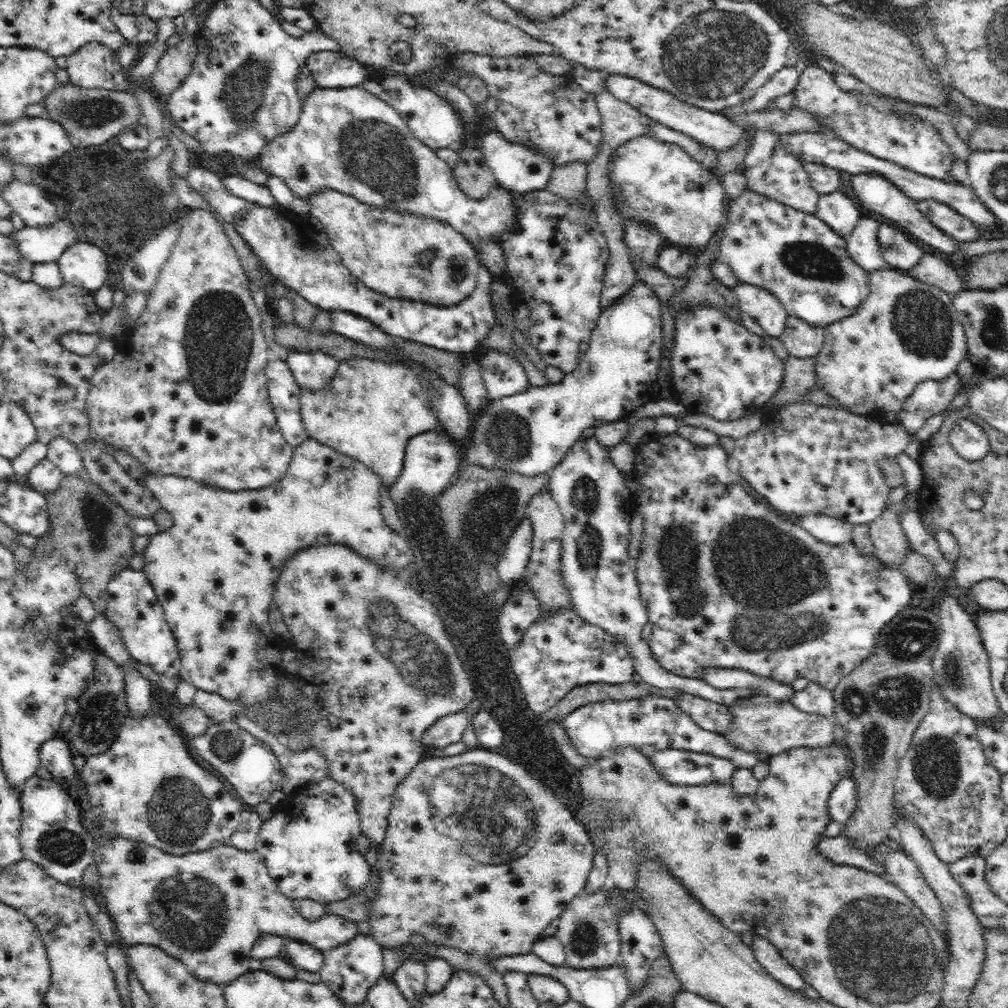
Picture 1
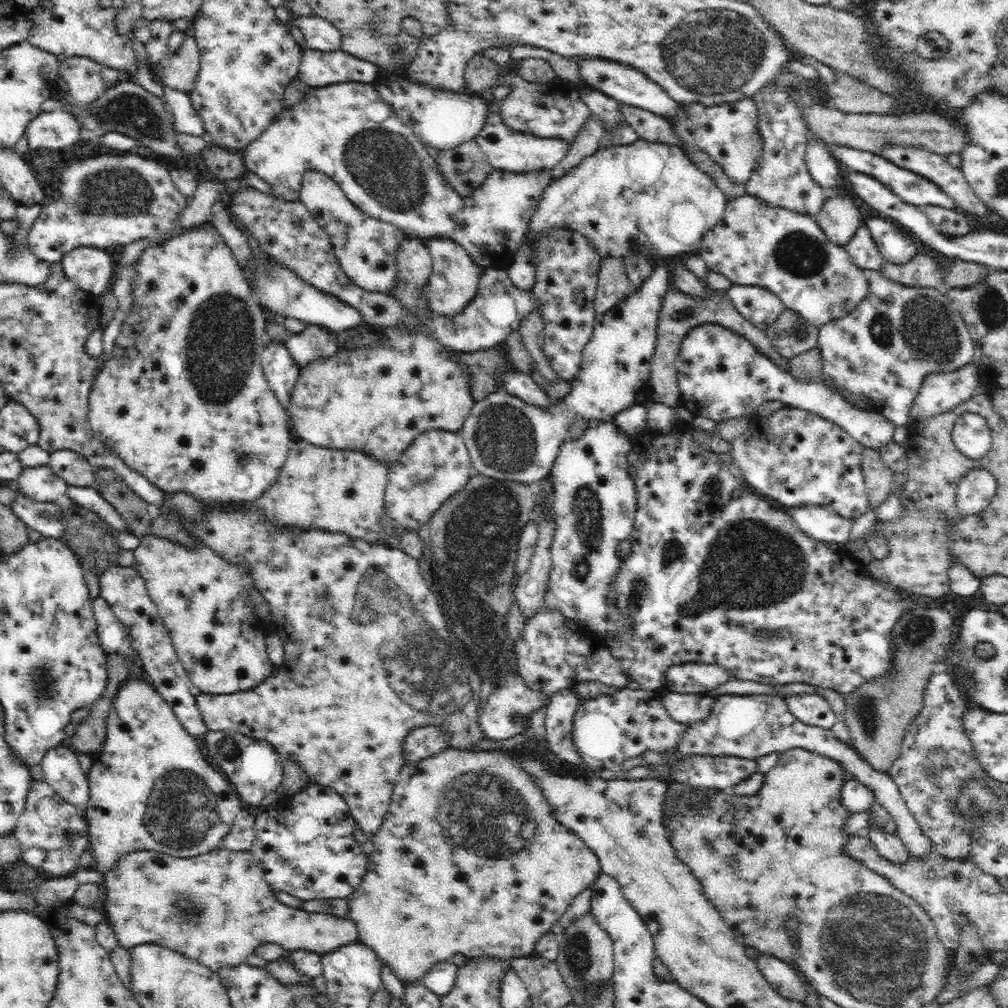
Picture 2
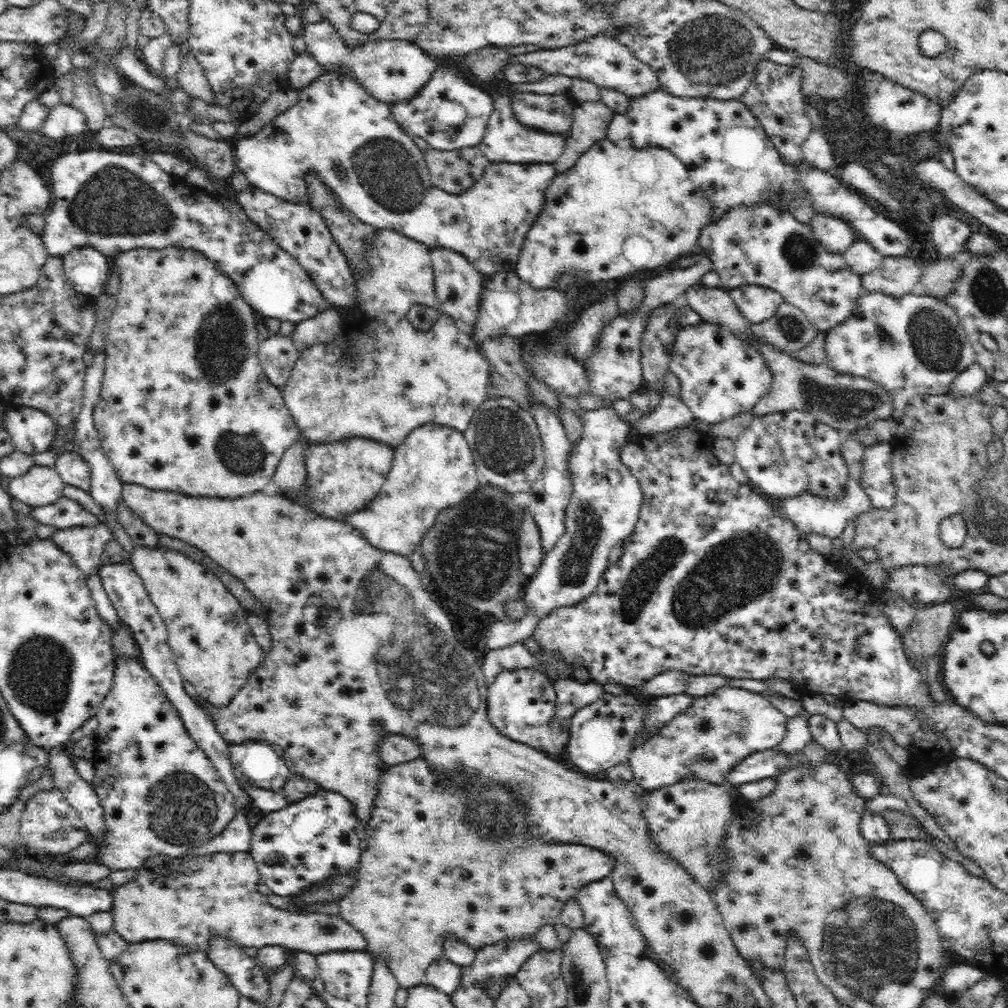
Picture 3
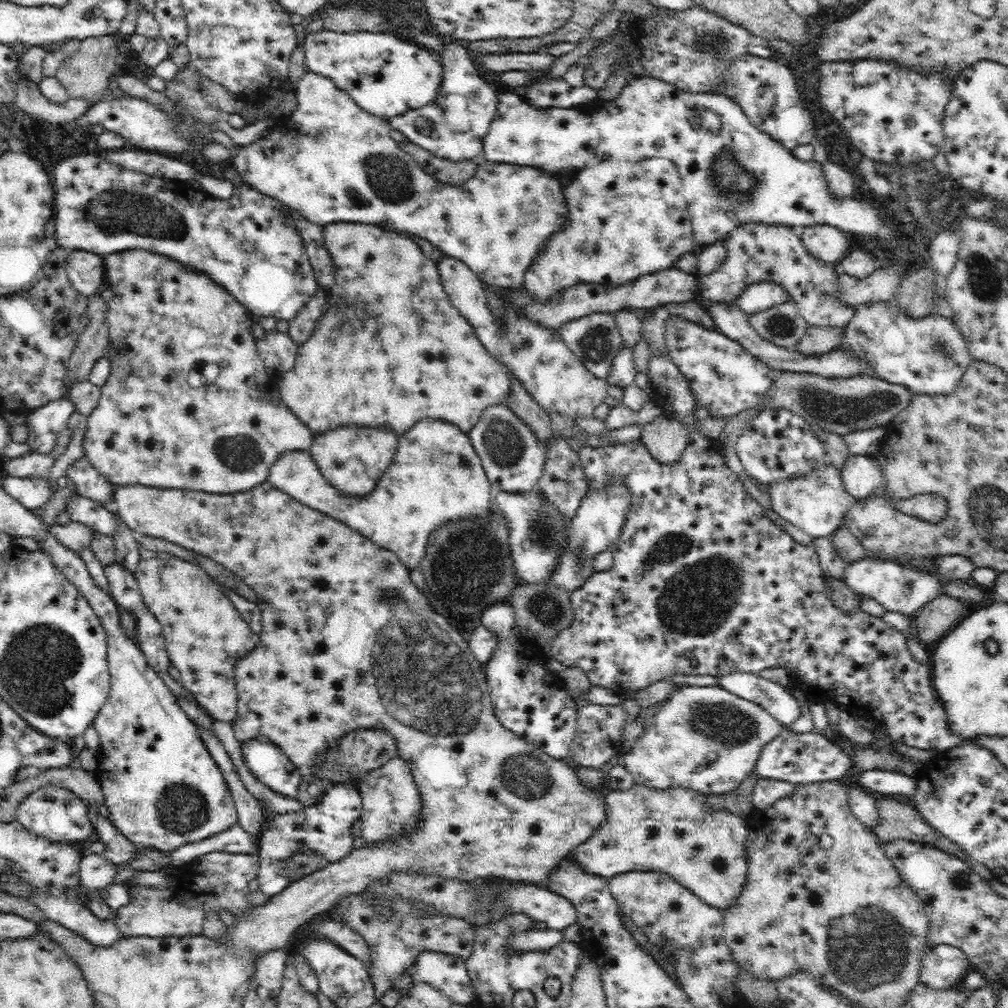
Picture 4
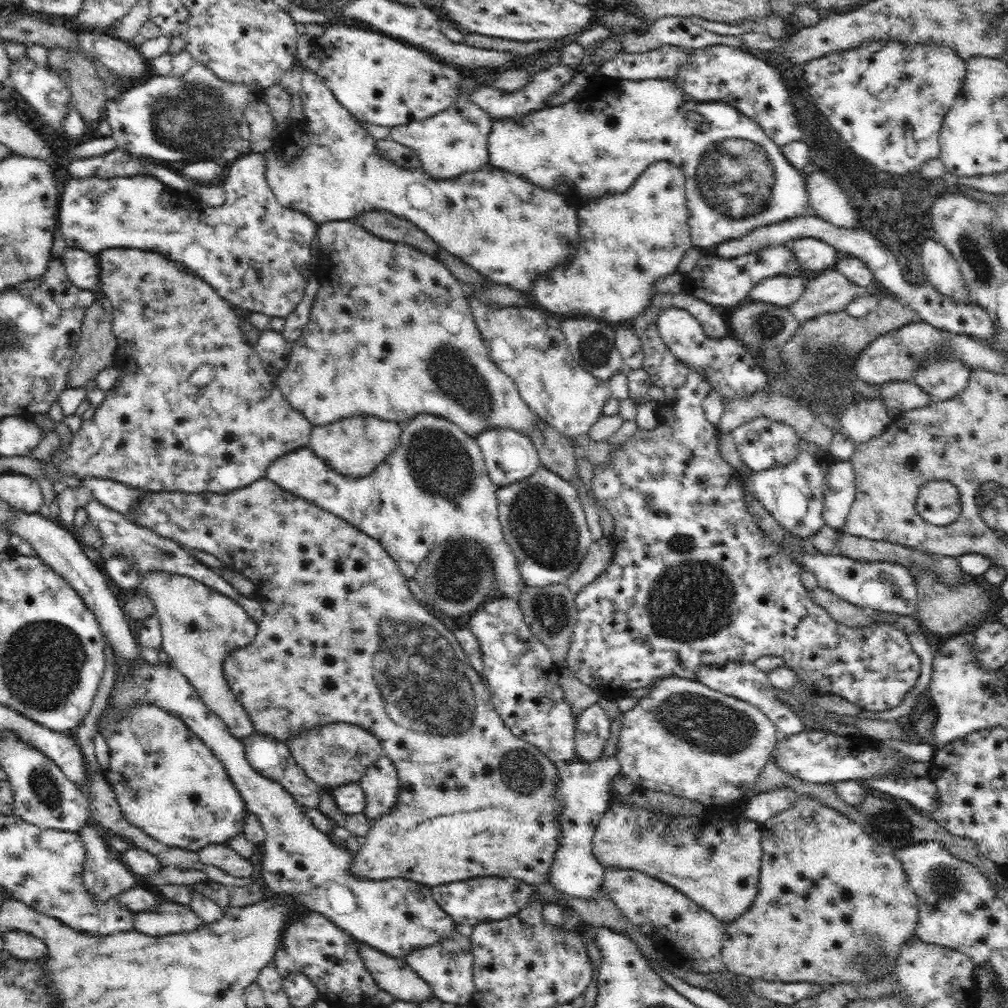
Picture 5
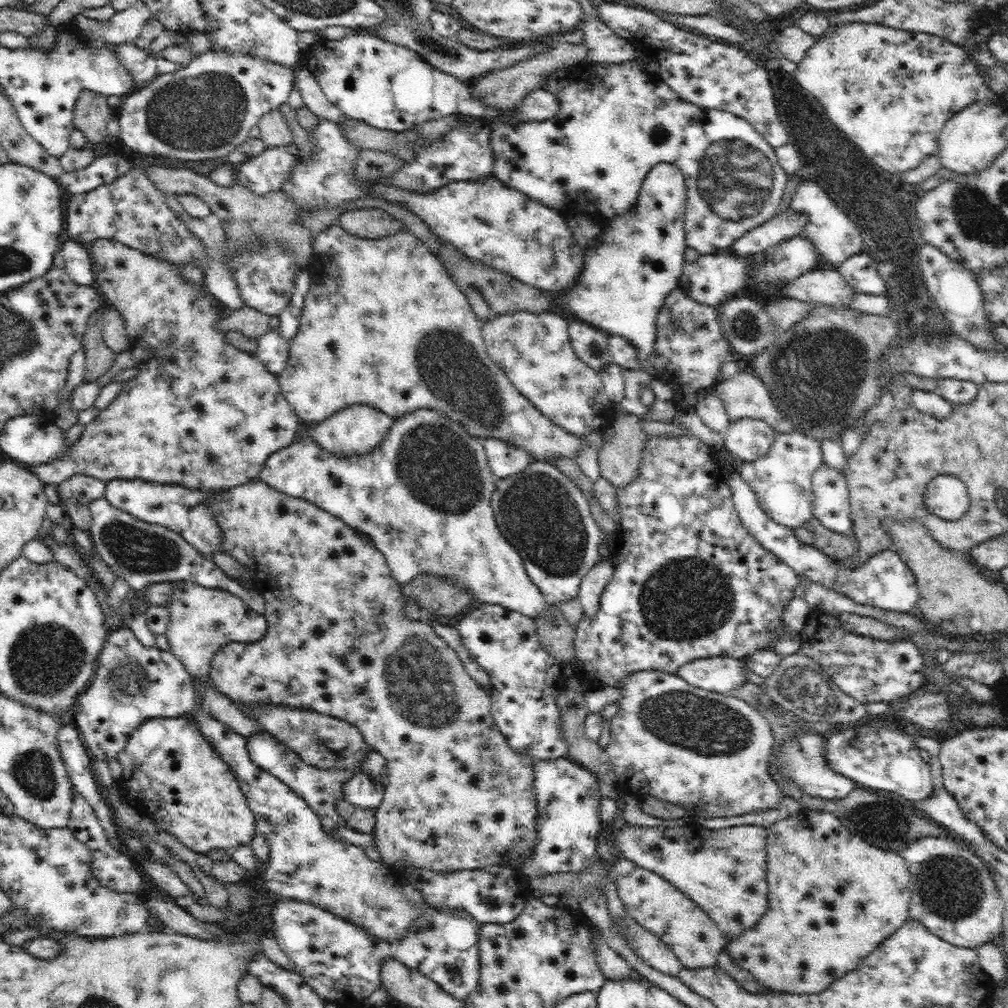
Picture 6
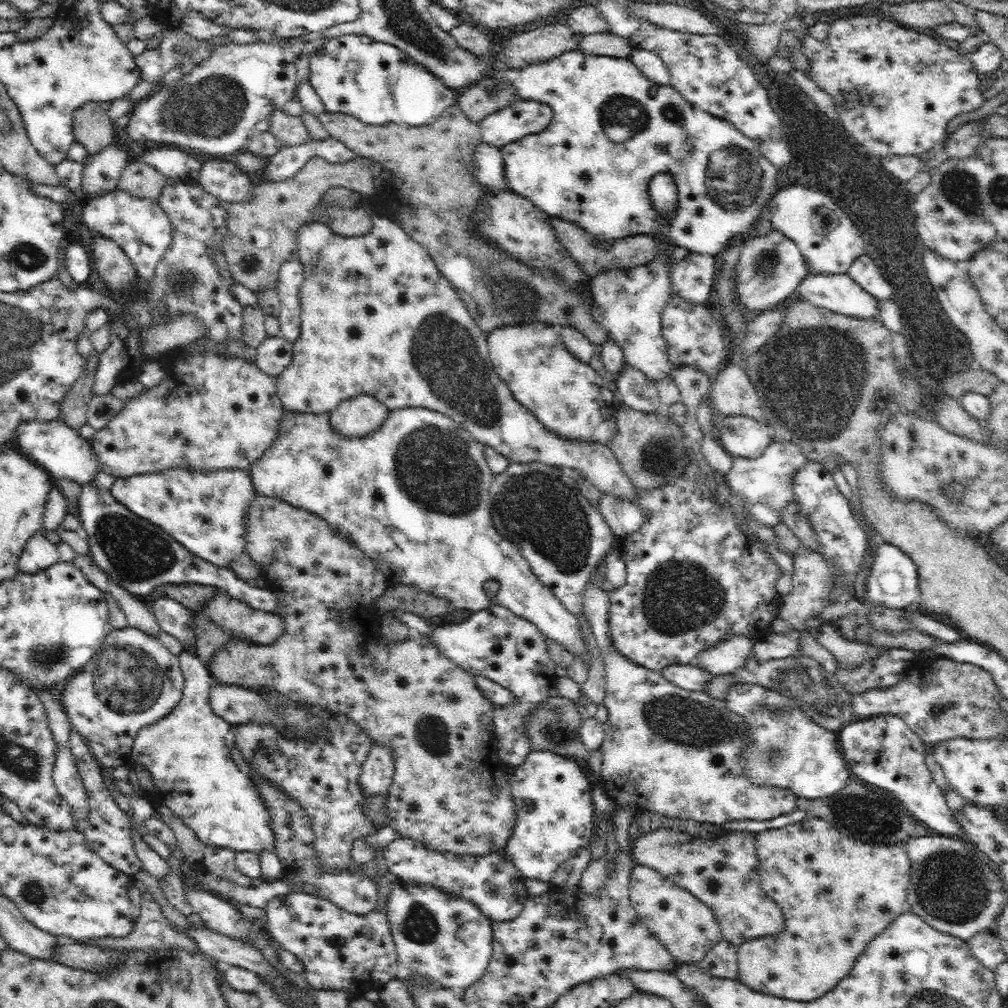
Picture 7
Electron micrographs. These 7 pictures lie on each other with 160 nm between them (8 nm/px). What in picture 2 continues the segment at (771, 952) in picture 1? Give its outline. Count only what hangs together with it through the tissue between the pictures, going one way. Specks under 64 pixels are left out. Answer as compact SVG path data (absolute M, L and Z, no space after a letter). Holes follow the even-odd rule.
M768 953L760 954L756 961L762 974L776 992L784 998L805 1002L808 983L803 981L804 977L793 965Z

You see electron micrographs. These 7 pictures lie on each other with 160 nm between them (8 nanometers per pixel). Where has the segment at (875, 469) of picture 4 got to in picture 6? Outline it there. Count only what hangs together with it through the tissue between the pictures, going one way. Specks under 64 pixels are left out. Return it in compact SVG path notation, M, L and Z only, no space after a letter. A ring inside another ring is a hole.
M825 463L811 478L813 516L830 530L855 536L850 518L849 486L843 472Z

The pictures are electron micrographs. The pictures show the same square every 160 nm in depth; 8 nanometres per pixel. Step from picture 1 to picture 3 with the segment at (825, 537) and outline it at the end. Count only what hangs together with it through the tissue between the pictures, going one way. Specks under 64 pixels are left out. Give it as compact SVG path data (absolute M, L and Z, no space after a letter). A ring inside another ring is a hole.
M849 478L843 497L828 499L828 497L820 495L802 493L792 498L785 498L782 510L784 516L790 519L801 533L816 532L833 539L838 538L844 532L844 528L846 528L846 524L848 524L850 518L857 517L871 508L871 500L866 491L861 487L860 482L855 478Z

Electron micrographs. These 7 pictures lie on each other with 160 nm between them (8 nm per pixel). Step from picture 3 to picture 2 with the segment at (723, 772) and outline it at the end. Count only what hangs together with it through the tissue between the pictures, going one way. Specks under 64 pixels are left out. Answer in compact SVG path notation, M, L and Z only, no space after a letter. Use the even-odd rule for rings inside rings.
M728 694L718 695L712 704L710 714L702 721L686 726L679 745L673 751L646 751L641 754L641 765L651 770L650 779L664 781L668 766L678 758L688 758L696 754L704 756L733 756L747 759L773 757L790 749L806 749L839 762L847 774L872 790L875 800L894 818L896 835L906 845L910 858L926 860L931 851L932 842L924 837L918 822L910 813L899 786L886 772L878 772L866 762L849 742L844 743L833 731L819 726L810 726L798 720L790 711L784 697L766 694Z

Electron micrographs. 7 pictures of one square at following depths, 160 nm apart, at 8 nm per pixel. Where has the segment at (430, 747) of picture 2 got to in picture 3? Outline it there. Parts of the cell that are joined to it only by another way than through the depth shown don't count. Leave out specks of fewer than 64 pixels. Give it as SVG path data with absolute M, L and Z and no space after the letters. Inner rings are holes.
M388 733L379 740L377 754L388 767L408 762L421 755L417 740L401 734Z

